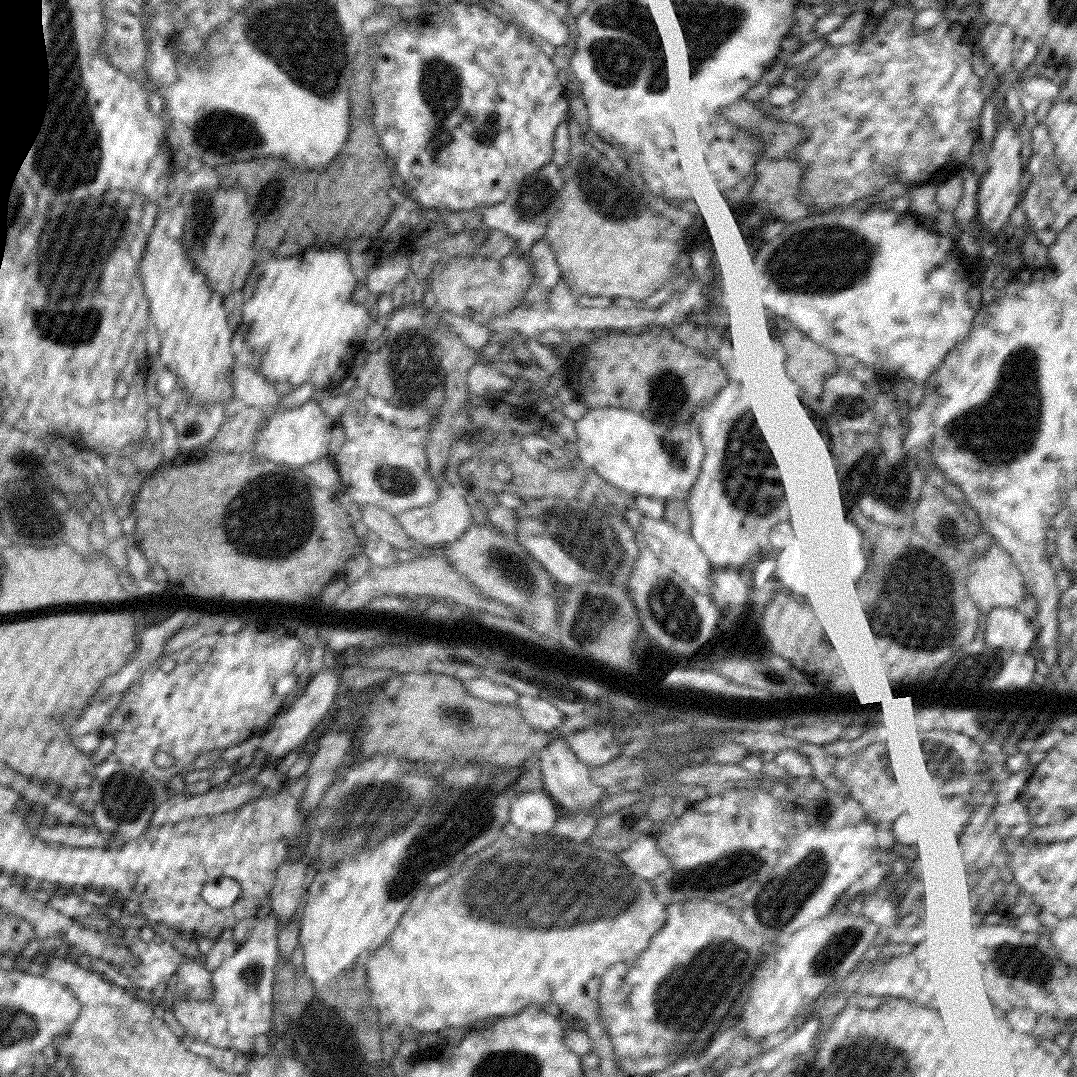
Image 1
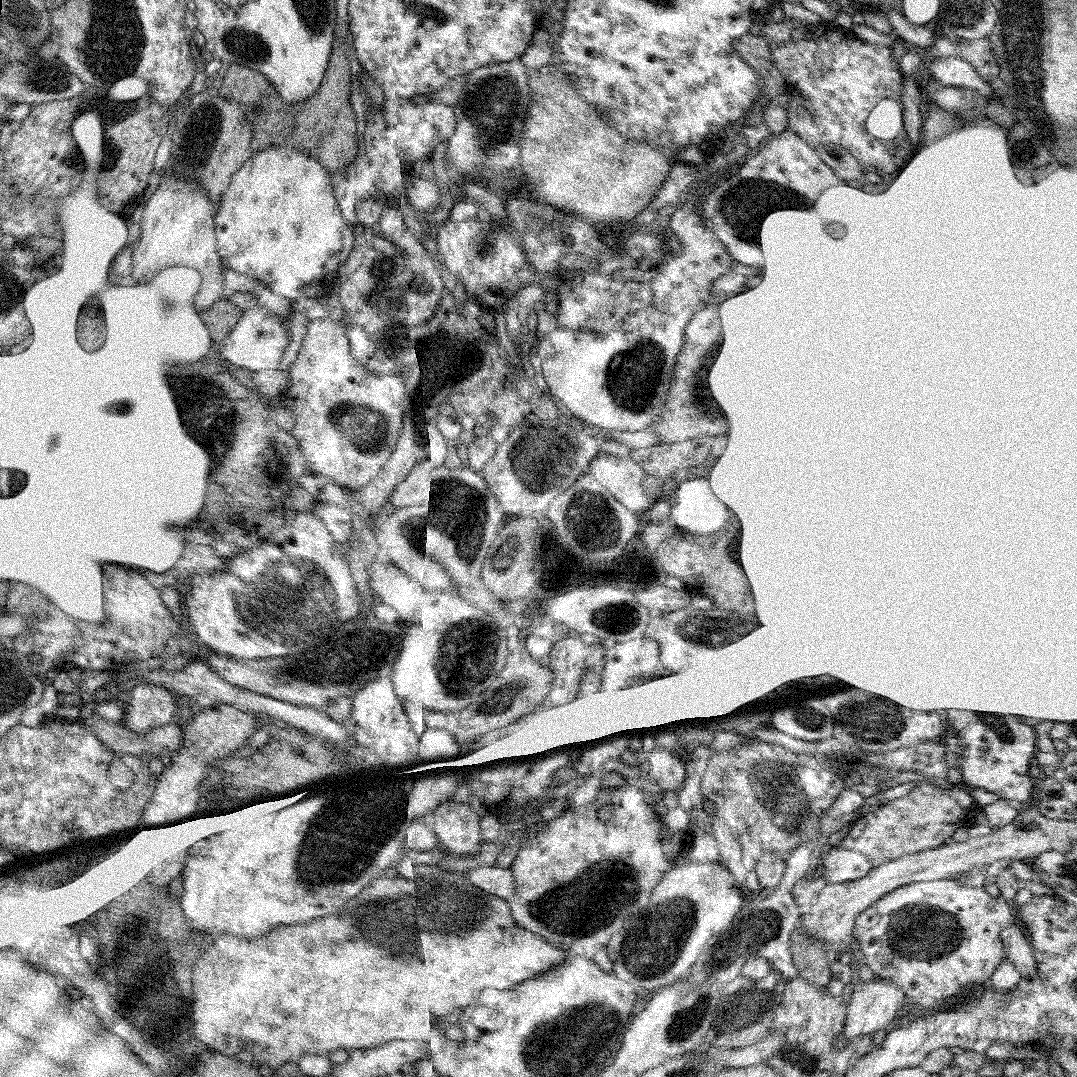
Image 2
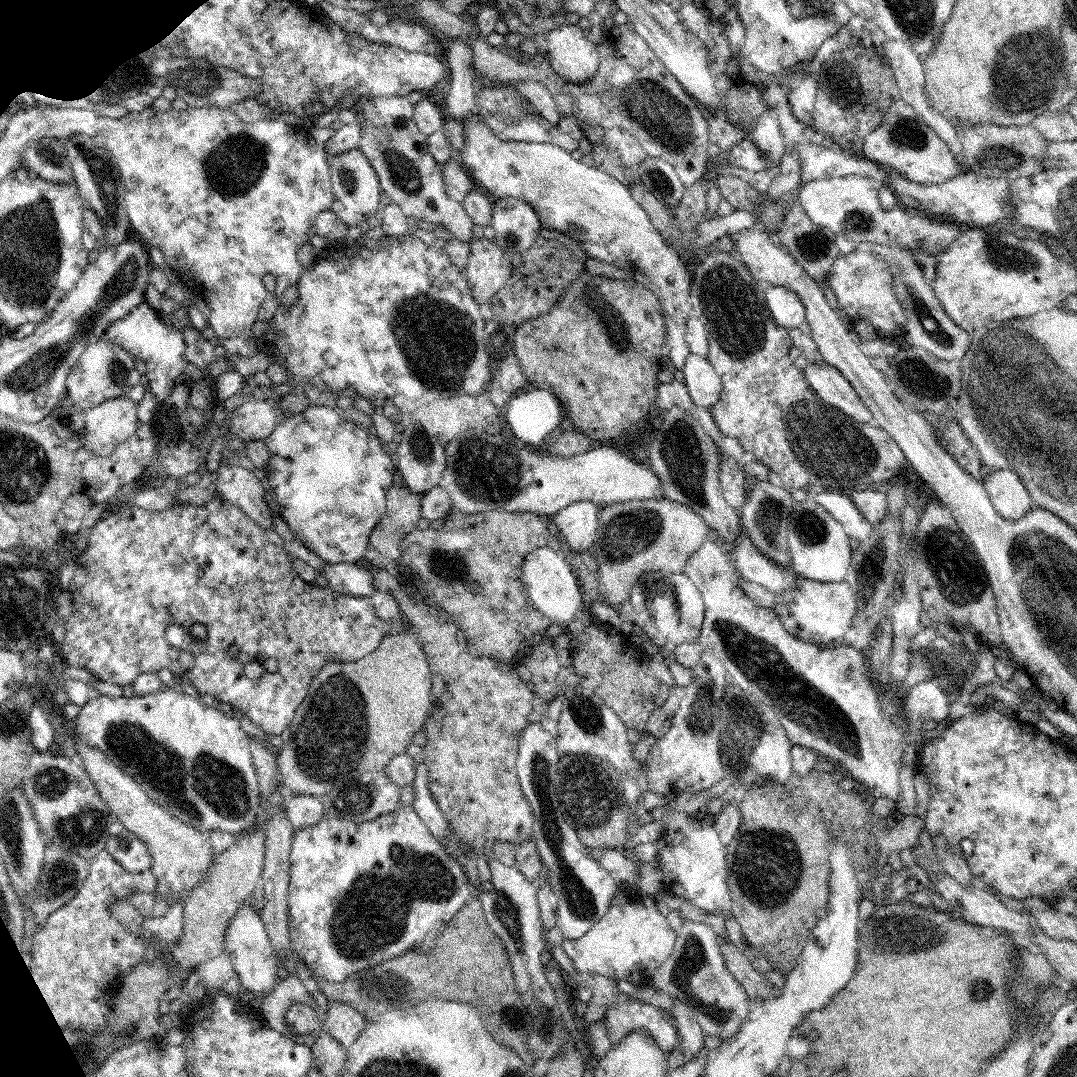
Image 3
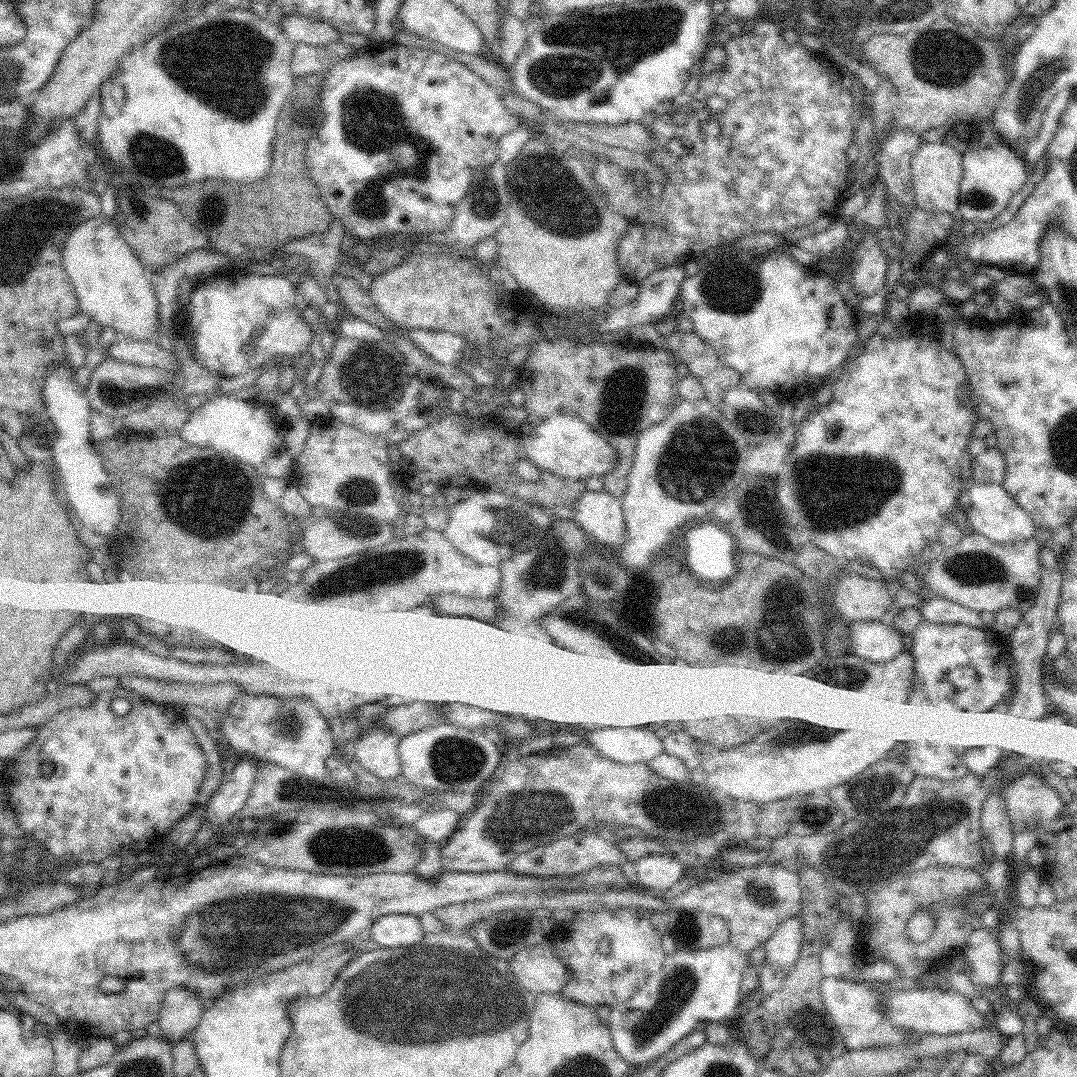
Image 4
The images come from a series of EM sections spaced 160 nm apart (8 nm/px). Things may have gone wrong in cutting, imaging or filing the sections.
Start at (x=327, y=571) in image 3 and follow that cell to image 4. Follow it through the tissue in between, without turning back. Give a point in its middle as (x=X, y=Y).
(x=656, y=295)

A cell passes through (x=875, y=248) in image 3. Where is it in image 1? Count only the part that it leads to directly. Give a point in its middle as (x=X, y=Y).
(x=642, y=858)

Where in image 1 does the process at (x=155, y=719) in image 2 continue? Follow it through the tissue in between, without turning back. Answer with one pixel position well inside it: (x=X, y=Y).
(x=298, y=723)

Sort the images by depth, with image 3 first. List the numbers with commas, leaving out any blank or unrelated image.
3, 4, 1, 2

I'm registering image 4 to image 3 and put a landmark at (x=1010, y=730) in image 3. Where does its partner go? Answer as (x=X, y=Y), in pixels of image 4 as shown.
(x=181, y=818)

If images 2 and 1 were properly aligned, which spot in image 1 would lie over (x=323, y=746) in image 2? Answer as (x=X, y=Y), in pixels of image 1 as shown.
(x=434, y=687)

